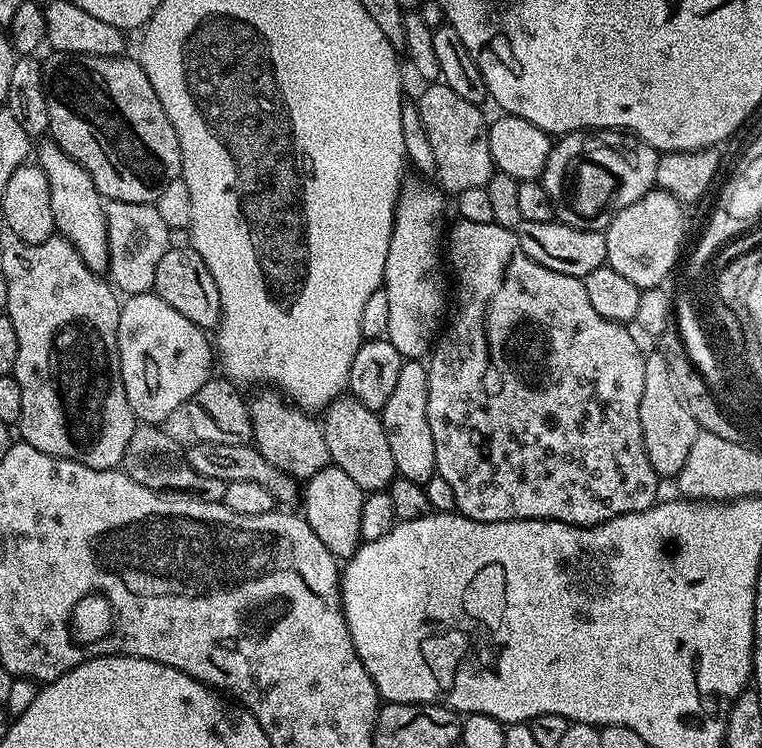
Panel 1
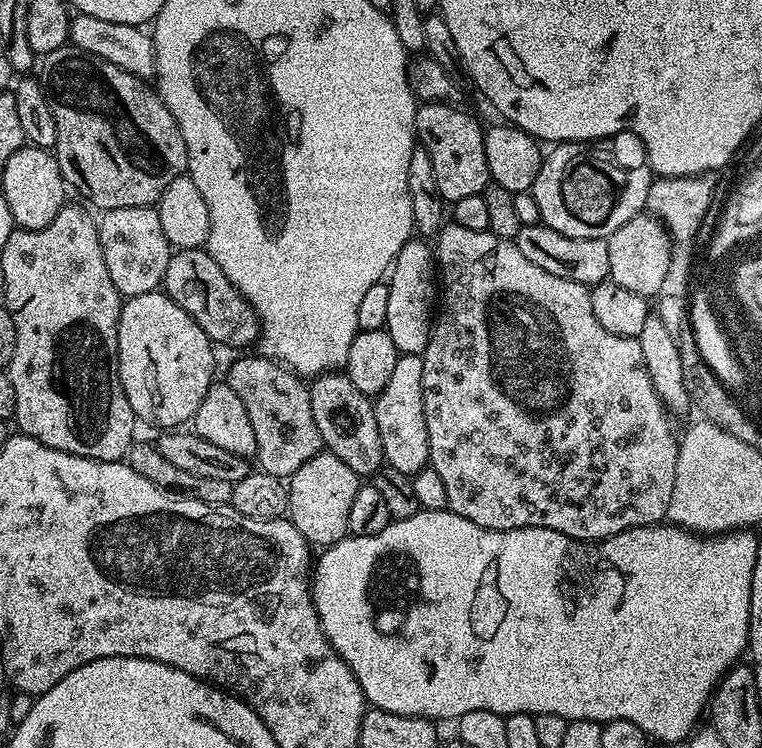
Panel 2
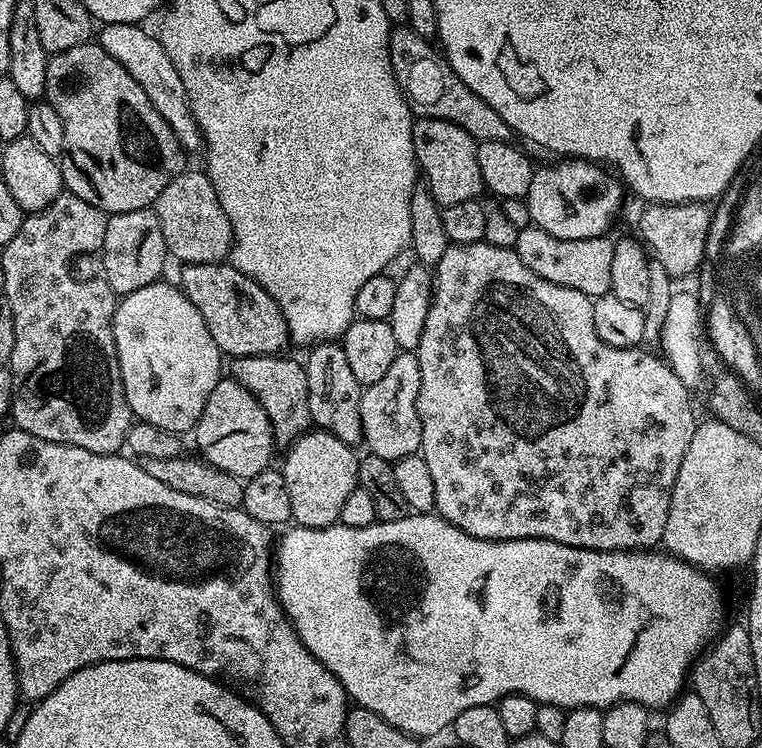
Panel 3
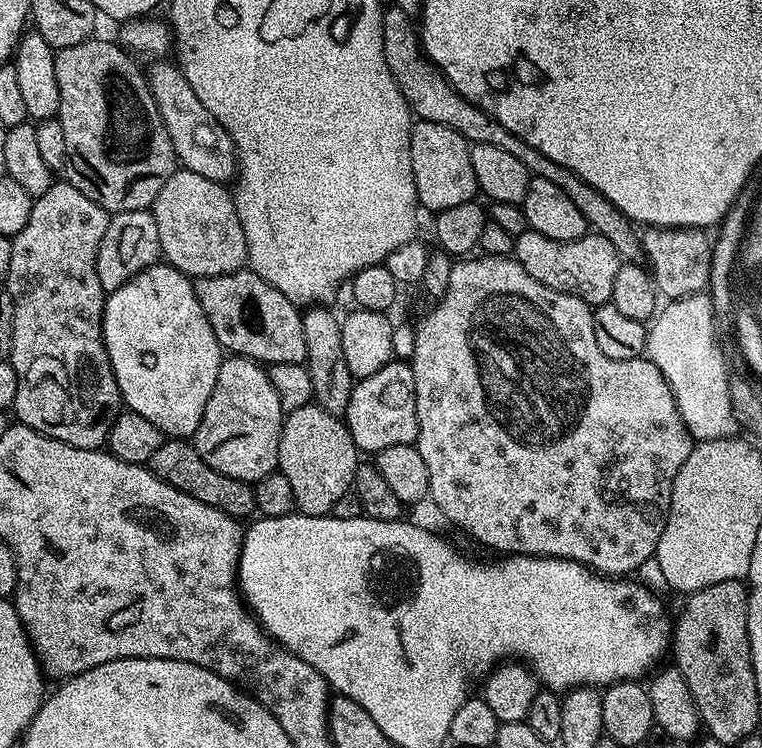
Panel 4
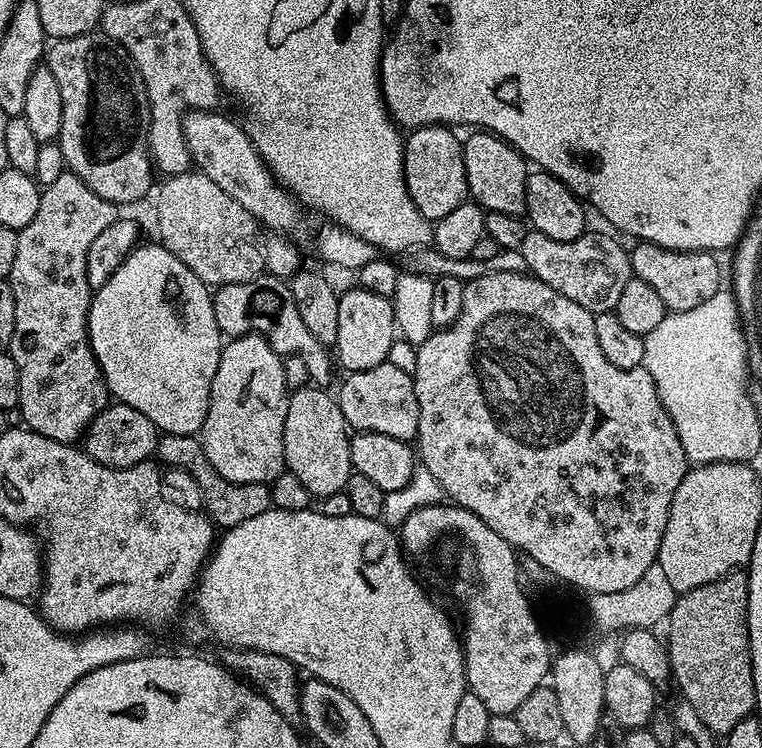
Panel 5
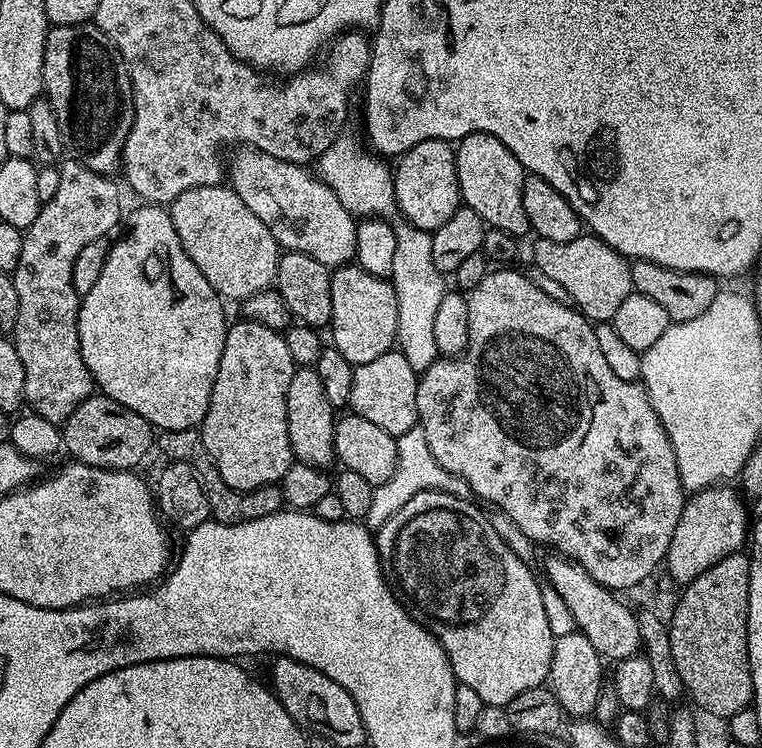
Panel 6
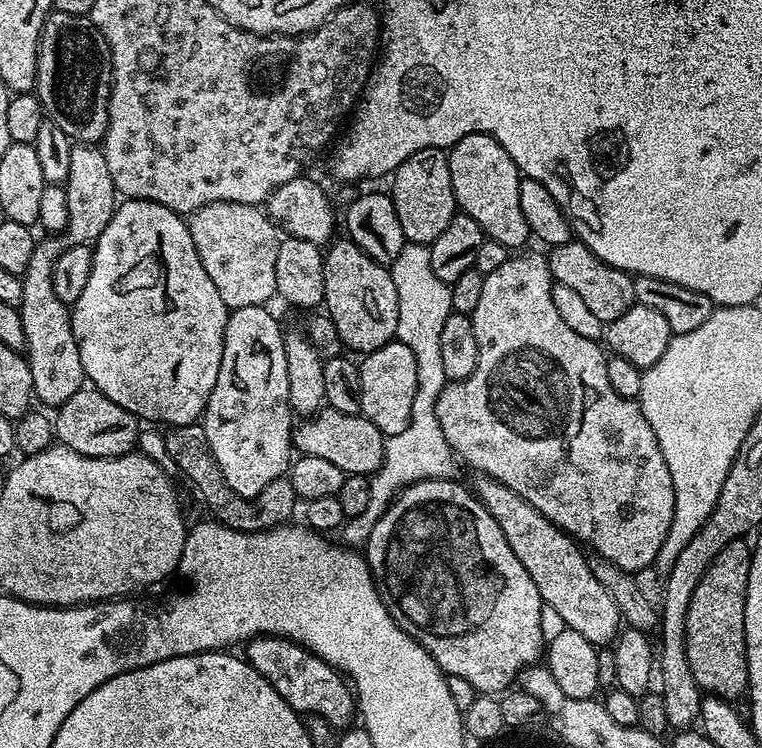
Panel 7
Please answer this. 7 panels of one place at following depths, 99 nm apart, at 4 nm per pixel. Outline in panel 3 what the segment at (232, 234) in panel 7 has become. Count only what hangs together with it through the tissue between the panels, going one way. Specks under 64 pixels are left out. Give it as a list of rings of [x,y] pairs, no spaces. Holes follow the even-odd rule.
[[[185,170],[173,178],[170,186],[158,194],[154,205],[158,222],[162,226],[162,238],[166,238],[169,257],[186,264],[219,264],[232,251],[232,227],[214,186],[203,171]]]

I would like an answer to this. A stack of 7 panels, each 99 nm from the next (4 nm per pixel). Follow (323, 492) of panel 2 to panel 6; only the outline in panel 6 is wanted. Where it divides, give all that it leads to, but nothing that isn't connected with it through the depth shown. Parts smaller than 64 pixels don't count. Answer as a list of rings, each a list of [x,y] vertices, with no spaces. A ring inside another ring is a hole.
[[[297,367],[296,373],[290,378],[290,390],[286,390],[286,422],[293,457],[299,463],[327,469],[328,463],[336,460],[334,434],[337,419],[337,409],[332,407],[330,398],[326,398],[326,389],[323,388],[322,378],[318,378],[315,367]]]

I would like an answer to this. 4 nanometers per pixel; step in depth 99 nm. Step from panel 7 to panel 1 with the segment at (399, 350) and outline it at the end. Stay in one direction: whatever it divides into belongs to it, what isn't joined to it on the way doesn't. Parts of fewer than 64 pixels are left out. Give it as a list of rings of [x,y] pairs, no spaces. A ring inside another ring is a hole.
[[[405,359],[398,382],[390,398],[386,401],[384,411],[379,413],[384,423],[386,439],[390,441],[390,450],[394,454],[394,466],[397,473],[410,482],[427,484],[431,476],[436,475],[434,458],[434,434],[430,434],[430,422],[426,418],[426,398],[428,397],[428,370],[420,360]]]

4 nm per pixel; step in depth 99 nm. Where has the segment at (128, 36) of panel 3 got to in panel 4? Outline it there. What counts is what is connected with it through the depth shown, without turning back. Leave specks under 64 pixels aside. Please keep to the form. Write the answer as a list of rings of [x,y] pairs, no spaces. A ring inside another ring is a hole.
[[[160,60],[148,72],[149,88],[155,105],[158,106],[166,132],[174,146],[177,163],[188,172],[200,174],[210,181],[225,183],[237,171],[236,146],[228,132],[213,118],[206,106],[199,101],[193,87],[186,80],[184,73],[175,64]]]

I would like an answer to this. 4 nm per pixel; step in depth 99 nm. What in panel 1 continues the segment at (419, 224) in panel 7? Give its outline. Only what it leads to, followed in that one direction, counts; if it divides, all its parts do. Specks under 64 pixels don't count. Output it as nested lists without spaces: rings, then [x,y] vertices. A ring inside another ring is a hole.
[[[432,82],[418,99],[422,126],[434,149],[435,179],[445,193],[455,194],[462,190],[474,190],[487,185],[492,177],[494,165],[490,158],[488,141],[489,121],[484,120],[481,105],[466,102],[450,90],[443,82]]]

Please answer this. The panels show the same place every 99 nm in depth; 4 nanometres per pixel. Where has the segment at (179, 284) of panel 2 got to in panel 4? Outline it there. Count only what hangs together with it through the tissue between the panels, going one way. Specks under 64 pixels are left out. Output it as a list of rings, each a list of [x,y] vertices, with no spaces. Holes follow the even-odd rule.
[[[241,270],[230,274],[217,276],[202,276],[195,281],[196,297],[202,302],[202,314],[210,322],[214,330],[214,338],[218,338],[220,347],[225,353],[244,356],[247,360],[254,360],[264,366],[274,364],[304,364],[308,359],[306,354],[306,334],[302,326],[302,312],[297,305],[282,294],[282,290],[274,290],[270,282],[258,278],[258,274],[251,270]]]

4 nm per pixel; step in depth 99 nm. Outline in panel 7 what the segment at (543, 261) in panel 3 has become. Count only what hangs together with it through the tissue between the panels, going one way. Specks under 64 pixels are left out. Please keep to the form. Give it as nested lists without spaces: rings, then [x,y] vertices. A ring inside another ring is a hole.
[[[573,238],[564,244],[555,245],[547,253],[547,258],[553,281],[574,290],[591,313],[604,322],[622,318],[622,314],[626,314],[626,310],[630,310],[630,306],[636,303],[633,277],[620,268],[602,262],[579,240]]]

